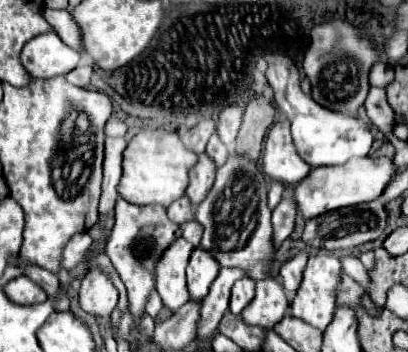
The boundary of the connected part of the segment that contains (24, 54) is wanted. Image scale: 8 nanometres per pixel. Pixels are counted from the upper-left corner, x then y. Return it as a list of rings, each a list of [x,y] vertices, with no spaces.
[[[55,31],[33,37],[21,51],[21,59],[33,79],[67,75],[79,65],[79,53],[67,47]]]

